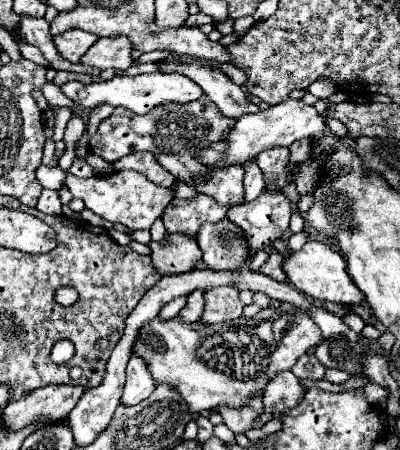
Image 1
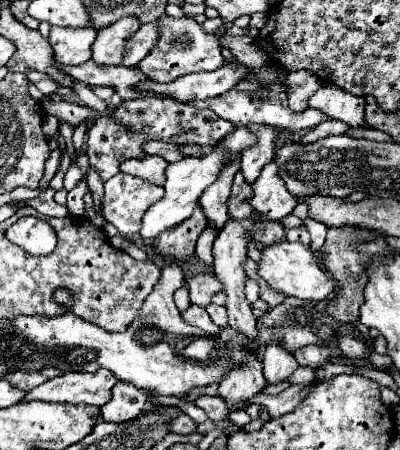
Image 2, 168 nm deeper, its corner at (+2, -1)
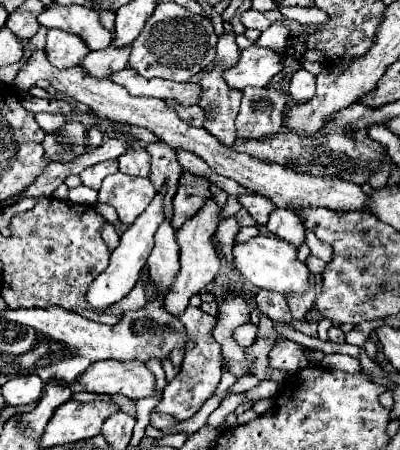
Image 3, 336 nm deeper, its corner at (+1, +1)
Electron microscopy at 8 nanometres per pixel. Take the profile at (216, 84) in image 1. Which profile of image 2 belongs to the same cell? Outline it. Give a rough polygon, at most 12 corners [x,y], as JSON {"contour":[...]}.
{"contour":[[164,16],[138,68],[158,82],[222,66],[194,18]]}

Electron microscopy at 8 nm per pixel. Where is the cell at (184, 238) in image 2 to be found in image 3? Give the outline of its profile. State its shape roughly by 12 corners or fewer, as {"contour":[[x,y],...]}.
{"contour":[[183,172],[171,226],[179,230],[211,196],[207,178]]}

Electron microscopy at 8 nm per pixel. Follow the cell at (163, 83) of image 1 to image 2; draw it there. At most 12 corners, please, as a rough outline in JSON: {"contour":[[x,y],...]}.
{"contour":[[222,66],[214,72],[180,76],[176,82],[144,82],[142,90],[178,102],[220,96],[244,78],[248,68]]}

